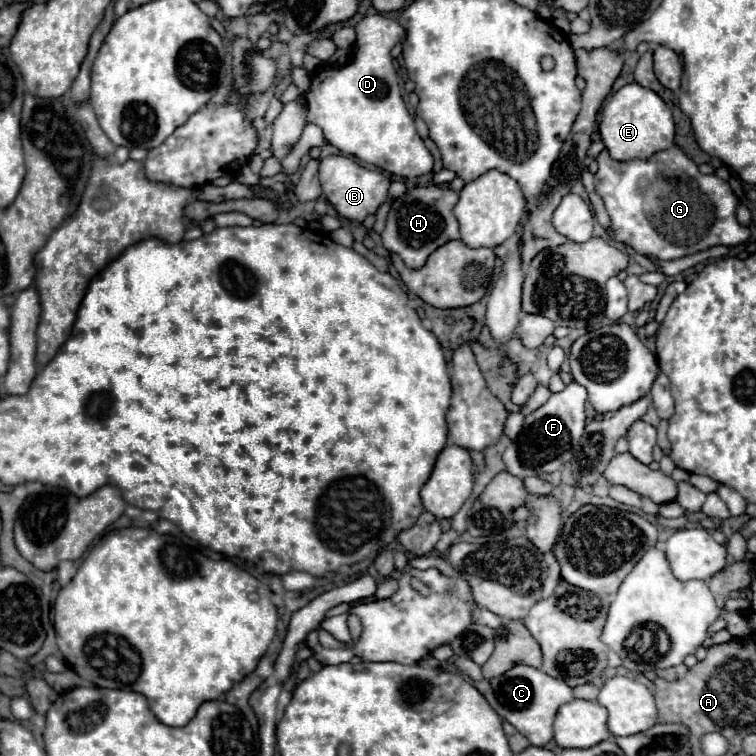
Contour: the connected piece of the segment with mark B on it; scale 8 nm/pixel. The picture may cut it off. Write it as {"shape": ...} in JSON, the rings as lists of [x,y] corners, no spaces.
{"shape":[[[326,156],[320,160],[320,186],[326,196],[326,200],[338,210],[340,216],[352,218],[352,220],[364,220],[366,216],[374,214],[380,204],[388,198],[390,178],[380,170],[368,170],[360,164],[356,164],[348,156]]]}

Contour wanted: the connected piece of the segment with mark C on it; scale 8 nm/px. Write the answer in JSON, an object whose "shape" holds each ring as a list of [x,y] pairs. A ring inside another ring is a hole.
{"shape":[[[516,664],[502,676],[490,680],[490,688],[484,694],[488,704],[496,710],[496,714],[504,720],[508,720],[520,734],[524,734],[532,746],[546,746],[552,740],[552,722],[558,712],[558,708],[570,700],[574,700],[572,688],[556,680],[548,674],[544,674],[538,668],[526,666],[526,664]]]}

